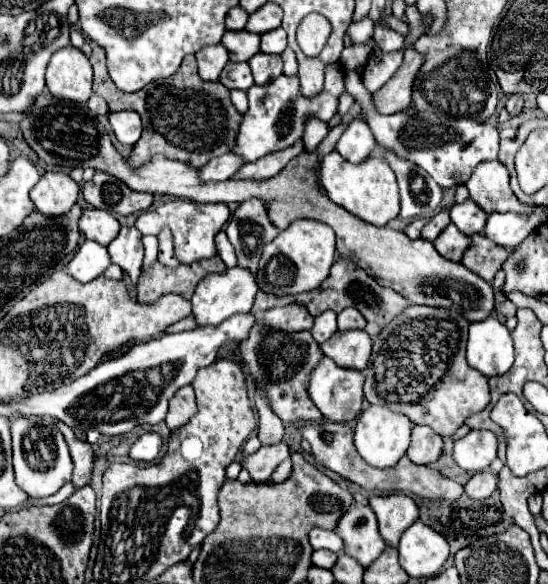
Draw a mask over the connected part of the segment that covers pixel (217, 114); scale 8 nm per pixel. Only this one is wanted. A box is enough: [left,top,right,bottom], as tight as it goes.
[89,45,243,169]

